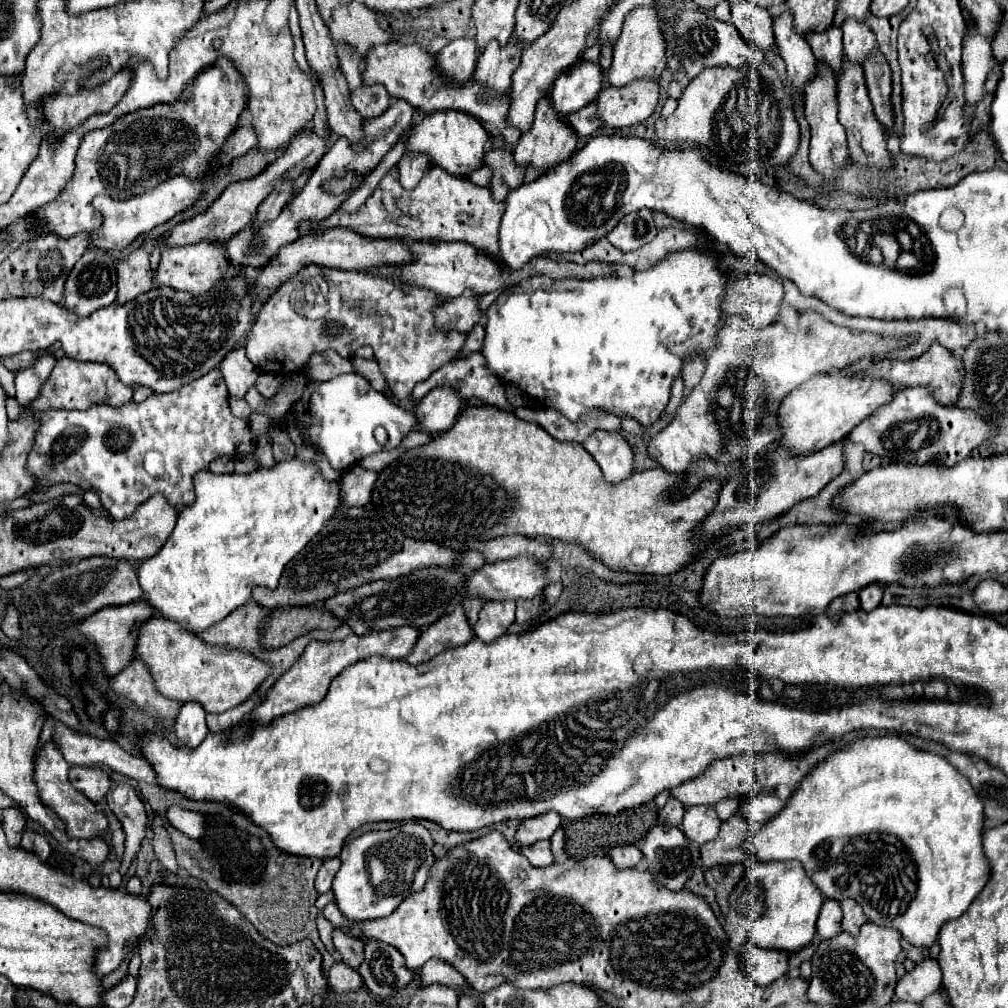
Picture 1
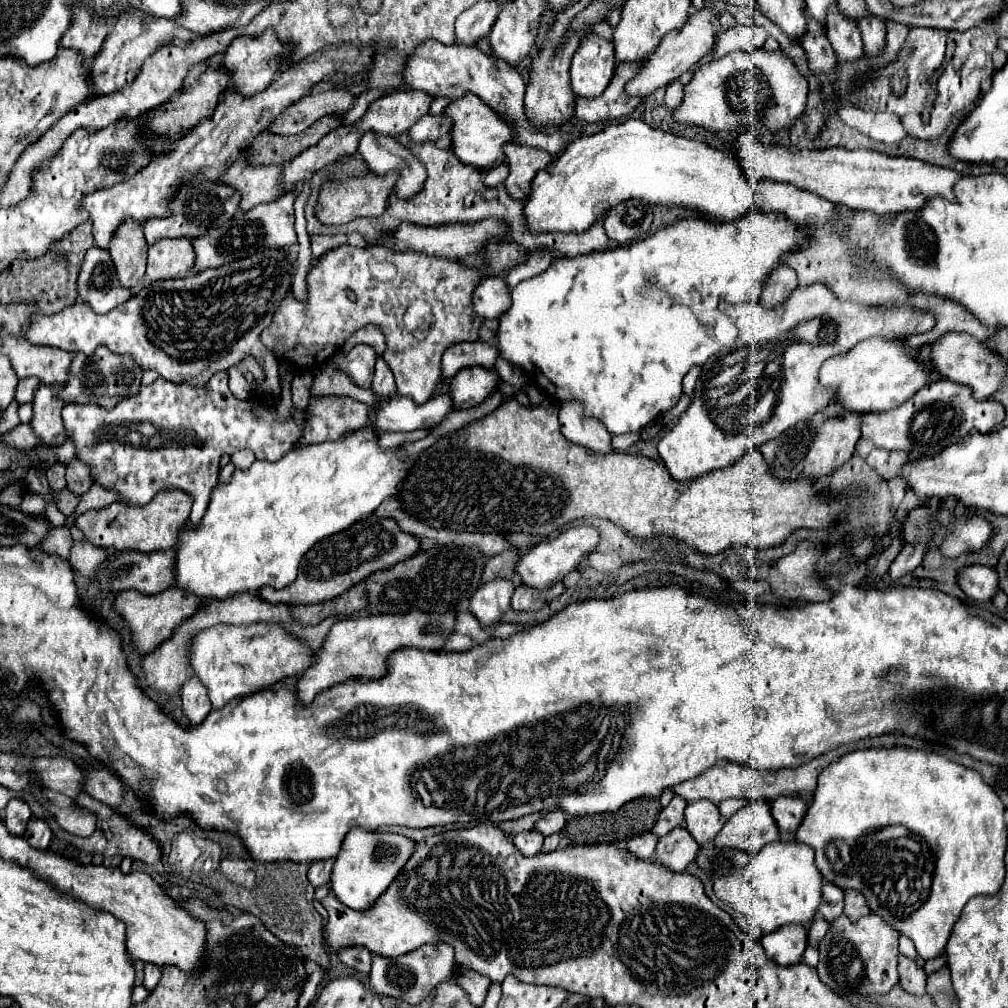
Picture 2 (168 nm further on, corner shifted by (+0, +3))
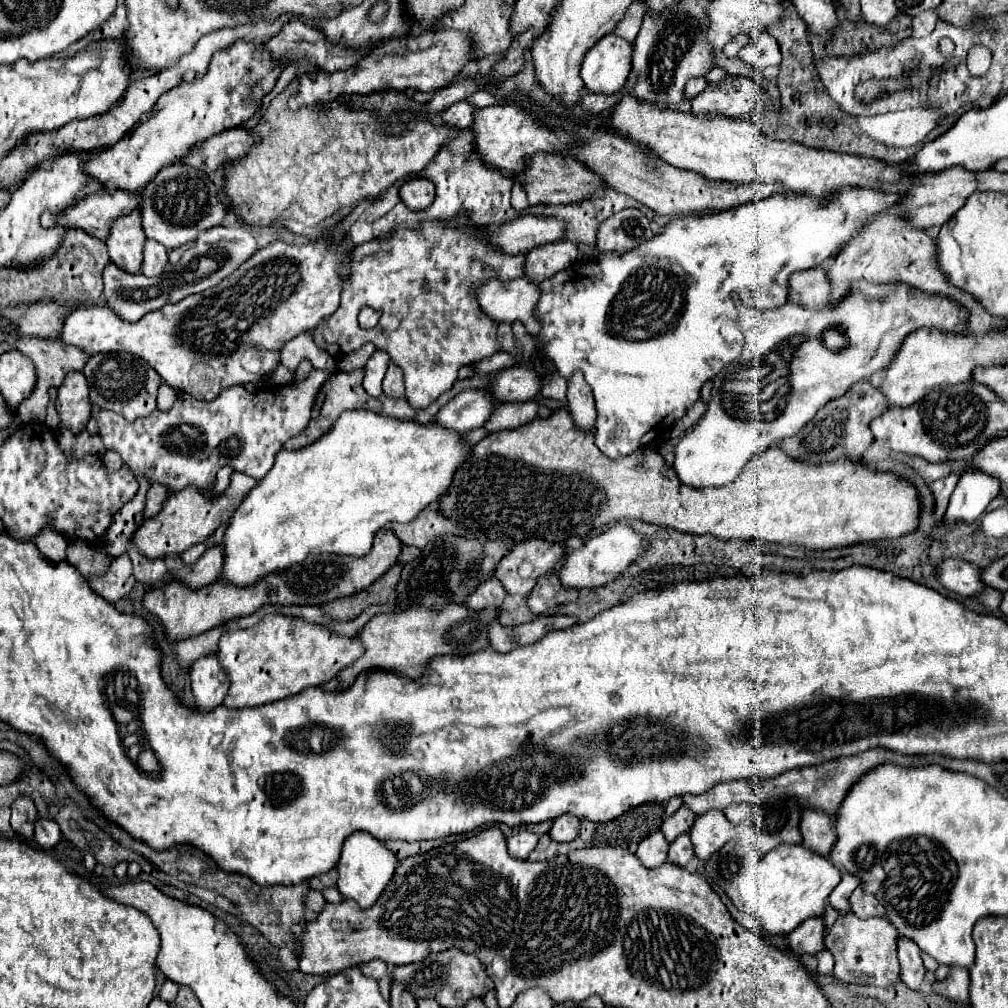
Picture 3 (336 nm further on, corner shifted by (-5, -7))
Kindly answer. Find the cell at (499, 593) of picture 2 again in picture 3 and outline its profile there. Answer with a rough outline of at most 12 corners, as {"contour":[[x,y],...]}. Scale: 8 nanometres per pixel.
{"contour":[[496,577],[480,583],[468,597],[468,607],[480,611],[500,607],[506,591]]}

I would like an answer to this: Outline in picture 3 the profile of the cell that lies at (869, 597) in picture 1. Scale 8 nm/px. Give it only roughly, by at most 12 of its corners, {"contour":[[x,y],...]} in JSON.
{"contour":[[968,469],[946,509],[948,525],[974,523],[1002,493],[1000,479]]}

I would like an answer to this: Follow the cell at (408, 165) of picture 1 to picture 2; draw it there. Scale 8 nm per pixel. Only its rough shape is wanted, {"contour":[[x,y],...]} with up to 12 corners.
{"contour":[[423,115],[411,129],[415,145],[435,143],[449,133],[439,115]]}

